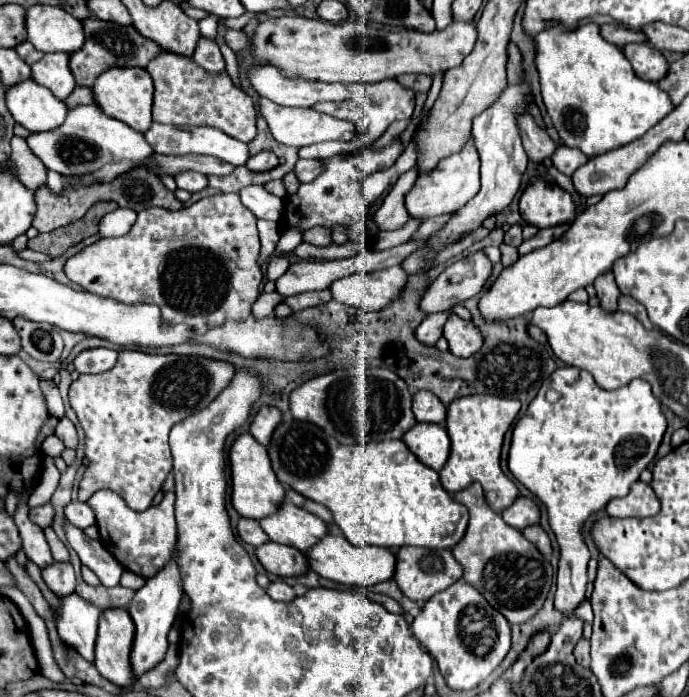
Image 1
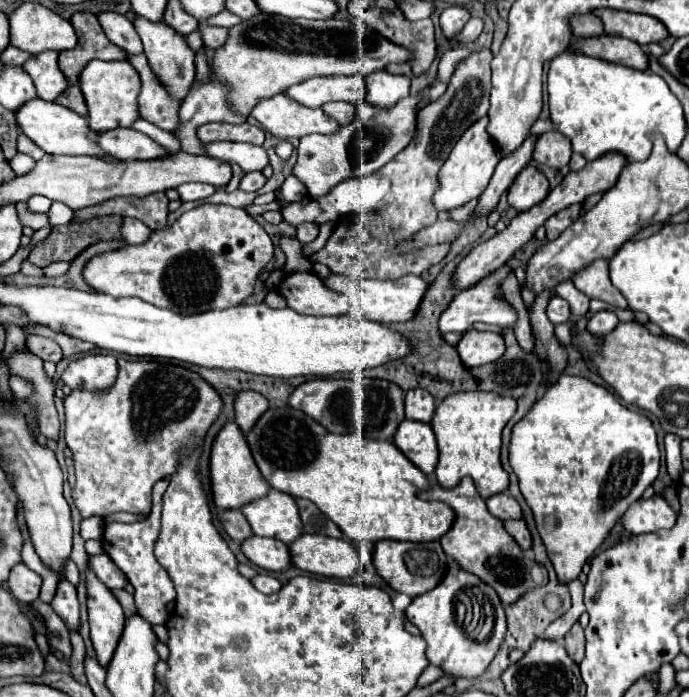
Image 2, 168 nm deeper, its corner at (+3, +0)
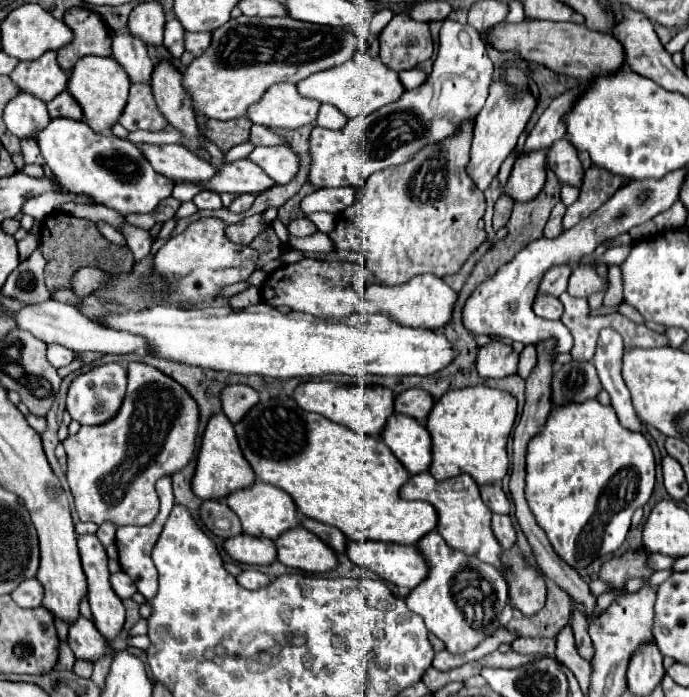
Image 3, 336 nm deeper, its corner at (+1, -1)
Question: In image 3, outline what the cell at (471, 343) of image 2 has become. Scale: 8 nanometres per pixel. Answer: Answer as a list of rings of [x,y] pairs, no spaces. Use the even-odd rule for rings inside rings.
[[[491,342],[479,348],[477,356],[477,370],[483,378],[507,378],[517,374],[519,354],[501,342]]]

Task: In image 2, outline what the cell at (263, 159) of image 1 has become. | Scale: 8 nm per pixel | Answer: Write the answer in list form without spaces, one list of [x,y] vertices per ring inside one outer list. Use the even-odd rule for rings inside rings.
[[[251,171],[251,173],[245,173],[245,177],[241,179],[241,183],[239,183],[239,189],[243,189],[243,191],[257,191],[257,189],[261,189],[263,185],[265,185],[265,175],[261,173],[261,171]]]

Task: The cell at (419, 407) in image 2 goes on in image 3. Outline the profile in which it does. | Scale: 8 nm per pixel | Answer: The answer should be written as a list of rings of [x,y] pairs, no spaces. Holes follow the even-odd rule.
[[[409,388],[405,392],[401,392],[395,398],[395,412],[399,414],[407,414],[413,416],[415,420],[419,420],[421,424],[425,424],[429,410],[433,408],[435,400],[431,398],[429,392],[421,390],[421,388]]]

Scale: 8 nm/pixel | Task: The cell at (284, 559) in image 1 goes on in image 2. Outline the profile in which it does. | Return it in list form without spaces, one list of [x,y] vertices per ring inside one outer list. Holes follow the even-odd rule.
[[[251,537],[245,539],[241,545],[241,551],[245,557],[255,563],[257,567],[273,573],[281,573],[293,565],[291,551],[285,543],[277,539],[267,539],[267,537]]]

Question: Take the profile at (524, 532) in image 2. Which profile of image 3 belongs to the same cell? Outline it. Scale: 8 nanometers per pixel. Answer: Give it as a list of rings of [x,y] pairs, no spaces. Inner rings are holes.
[[[493,514],[491,518],[491,528],[493,528],[493,534],[497,538],[497,542],[501,544],[503,550],[511,550],[515,548],[515,528],[511,524],[511,518],[509,516],[501,516],[501,514]]]

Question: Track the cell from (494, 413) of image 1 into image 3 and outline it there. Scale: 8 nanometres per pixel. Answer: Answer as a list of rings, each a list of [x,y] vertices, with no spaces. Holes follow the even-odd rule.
[[[475,386],[475,388],[461,388],[455,392],[445,392],[435,406],[429,412],[427,418],[427,430],[431,434],[431,466],[429,474],[435,480],[447,480],[459,474],[469,474],[479,486],[483,484],[495,484],[499,482],[509,468],[507,458],[507,438],[513,430],[517,418],[517,400],[515,396],[487,386]]]

